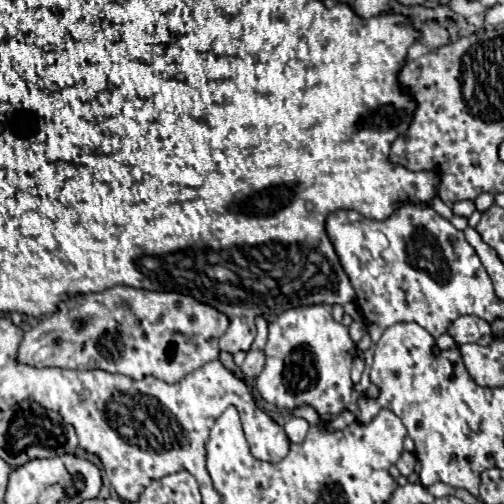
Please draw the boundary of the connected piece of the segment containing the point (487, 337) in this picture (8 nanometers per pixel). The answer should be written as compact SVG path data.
M460 316L458 320L452 322L448 334L456 340L456 344L480 344L480 346L488 346L494 336L490 330L490 324L486 320L480 320L478 316Z

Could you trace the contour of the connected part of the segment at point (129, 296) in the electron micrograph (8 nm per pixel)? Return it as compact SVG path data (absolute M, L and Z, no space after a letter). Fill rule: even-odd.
M114 286L98 294L78 294L58 306L58 312L44 318L28 330L20 342L16 360L28 366L44 368L78 368L78 370L106 370L132 378L154 376L168 384L182 380L196 368L218 358L218 338L226 332L228 318L214 308L196 302L190 296L178 292L150 292L128 286Z

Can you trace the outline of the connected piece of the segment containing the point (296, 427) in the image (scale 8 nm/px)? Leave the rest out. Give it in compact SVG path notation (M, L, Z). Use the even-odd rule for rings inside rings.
M292 418L286 426L284 426L290 442L300 442L304 440L306 432L308 432L308 422L304 418Z

